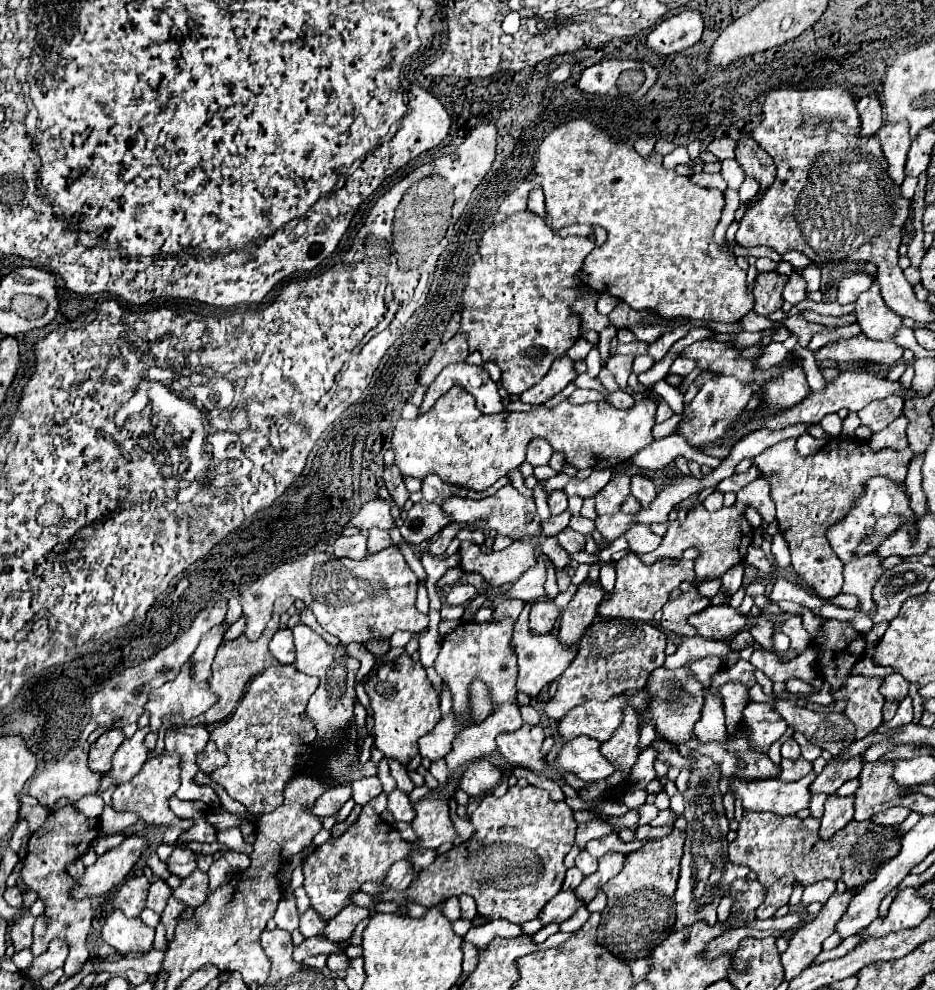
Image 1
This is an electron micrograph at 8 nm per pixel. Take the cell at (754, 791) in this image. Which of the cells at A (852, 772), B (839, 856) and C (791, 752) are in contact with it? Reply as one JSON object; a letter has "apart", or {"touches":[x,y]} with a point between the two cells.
{"A":{"touches":[810,784]},"B":{"touches":[770,812]},"C":"apart"}

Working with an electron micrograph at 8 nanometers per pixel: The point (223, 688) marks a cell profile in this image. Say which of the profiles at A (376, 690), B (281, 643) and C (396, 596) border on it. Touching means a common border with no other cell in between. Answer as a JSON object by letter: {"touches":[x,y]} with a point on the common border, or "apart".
{"A":"apart","B":{"touches":[269,647]},"C":{"touches":[270,618]}}

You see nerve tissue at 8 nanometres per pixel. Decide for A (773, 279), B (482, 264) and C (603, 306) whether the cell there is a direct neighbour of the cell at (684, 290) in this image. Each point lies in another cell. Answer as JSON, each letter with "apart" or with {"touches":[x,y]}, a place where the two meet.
{"A":{"touches":[753,300]},"B":{"touches":[586,257]},"C":{"touches":[612,295]}}

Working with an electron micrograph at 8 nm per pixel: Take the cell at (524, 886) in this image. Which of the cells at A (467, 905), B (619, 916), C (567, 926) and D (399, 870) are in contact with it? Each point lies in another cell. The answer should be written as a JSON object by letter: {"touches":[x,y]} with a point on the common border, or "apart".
{"A":{"touches":[473,898]},"B":"apart","C":"apart","D":{"touches":[401,891]}}

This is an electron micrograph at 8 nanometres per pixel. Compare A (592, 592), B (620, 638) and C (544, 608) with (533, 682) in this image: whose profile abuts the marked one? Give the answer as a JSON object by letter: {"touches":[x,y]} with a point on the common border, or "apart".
{"A":{"touches":[564,644]},"B":{"touches":[569,663]},"C":{"touches":[529,624]}}

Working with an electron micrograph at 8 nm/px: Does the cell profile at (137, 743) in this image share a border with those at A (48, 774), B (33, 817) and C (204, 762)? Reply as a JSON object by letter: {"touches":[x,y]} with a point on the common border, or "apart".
{"A":{"touches":[99,783]},"B":"apart","C":"apart"}

